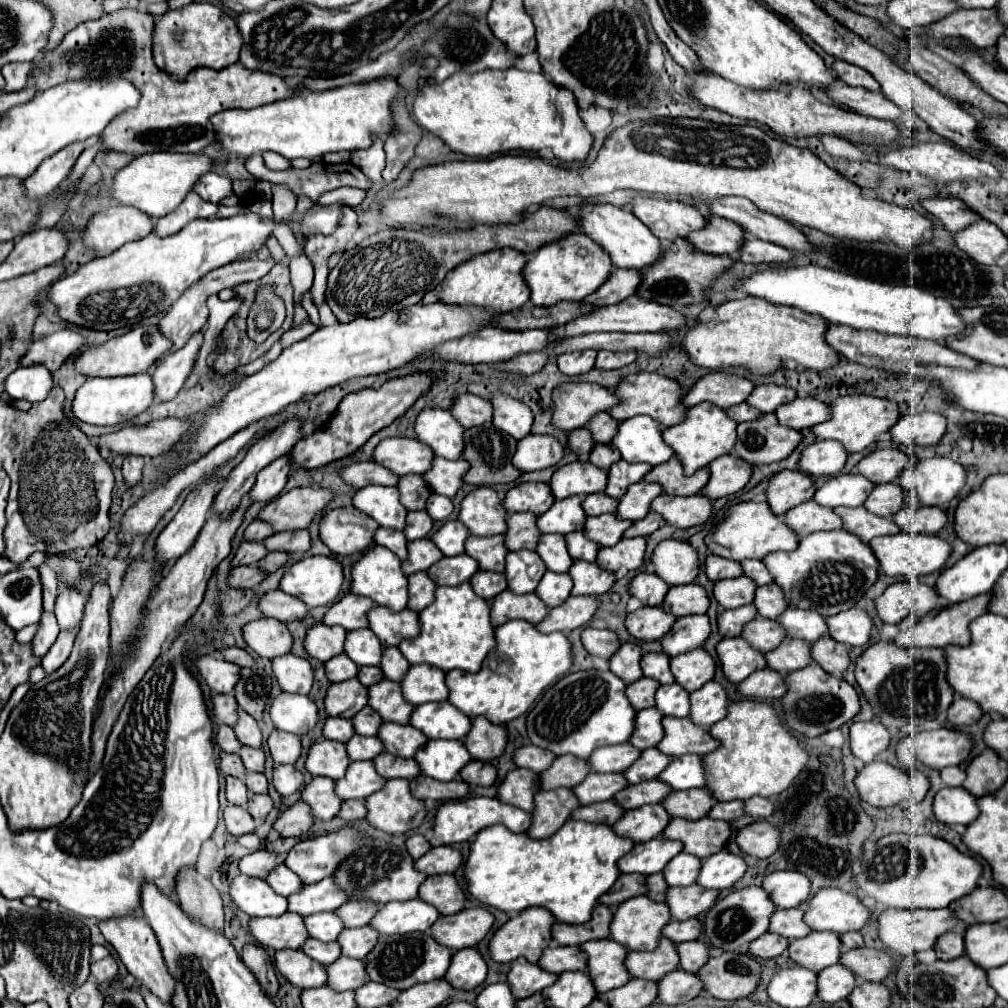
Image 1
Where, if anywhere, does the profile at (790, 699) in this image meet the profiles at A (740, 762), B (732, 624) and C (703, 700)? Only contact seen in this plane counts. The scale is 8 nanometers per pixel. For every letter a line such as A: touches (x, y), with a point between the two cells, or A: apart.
A: touches (787, 726)
B: apart
C: apart

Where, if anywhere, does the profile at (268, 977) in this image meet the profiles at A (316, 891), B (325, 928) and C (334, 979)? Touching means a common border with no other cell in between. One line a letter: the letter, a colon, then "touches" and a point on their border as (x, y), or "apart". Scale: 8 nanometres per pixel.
A: apart
B: apart
C: apart

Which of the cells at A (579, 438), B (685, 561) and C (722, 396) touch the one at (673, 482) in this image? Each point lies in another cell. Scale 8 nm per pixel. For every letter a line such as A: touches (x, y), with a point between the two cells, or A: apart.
A: apart
B: apart
C: apart

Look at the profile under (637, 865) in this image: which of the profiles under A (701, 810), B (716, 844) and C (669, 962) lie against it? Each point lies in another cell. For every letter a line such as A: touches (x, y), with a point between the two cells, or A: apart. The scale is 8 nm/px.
A: apart
B: touches (673, 840)
C: apart

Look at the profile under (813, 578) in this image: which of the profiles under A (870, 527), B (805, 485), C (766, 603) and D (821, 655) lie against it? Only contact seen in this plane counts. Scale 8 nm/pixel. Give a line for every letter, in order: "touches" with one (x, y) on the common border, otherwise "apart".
A: touches (854, 535)
B: apart
C: touches (782, 592)
D: apart

